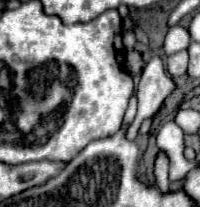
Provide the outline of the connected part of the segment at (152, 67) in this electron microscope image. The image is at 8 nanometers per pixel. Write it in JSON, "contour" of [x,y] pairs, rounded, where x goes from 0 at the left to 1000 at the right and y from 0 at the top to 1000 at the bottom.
{"contour":[[[755,275],[755,295],[715,324],[695,411],[685,411],[685,478],[695,478],[695,527],[685,527],[685,565],[665,585],[675,643],[695,623],[695,604],[745,575],[815,498],[815,478],[875,430],[865,382],[845,372],[845,353],[825,343],[825,324],[805,324],[805,285],[795,275]]]}

